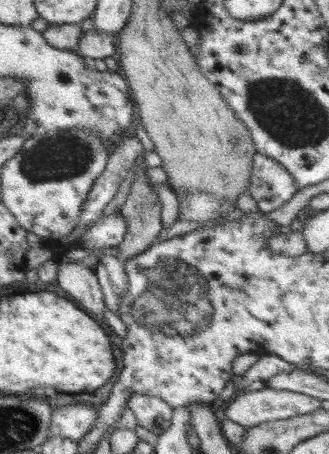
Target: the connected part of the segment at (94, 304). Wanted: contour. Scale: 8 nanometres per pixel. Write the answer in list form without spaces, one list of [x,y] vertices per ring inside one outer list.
[[[62,262],[56,284],[88,314],[104,317],[105,300],[95,272],[83,262]]]

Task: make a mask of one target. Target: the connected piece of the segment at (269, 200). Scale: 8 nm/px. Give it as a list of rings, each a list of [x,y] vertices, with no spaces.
[[[258,152],[254,155],[254,176],[262,180],[262,213],[286,204],[297,191],[297,184],[286,168]]]

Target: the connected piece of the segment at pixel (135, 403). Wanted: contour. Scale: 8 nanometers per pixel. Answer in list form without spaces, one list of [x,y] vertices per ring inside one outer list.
[[[134,393],[128,397],[127,408],[135,414],[138,424],[157,436],[169,430],[173,408],[157,396]]]

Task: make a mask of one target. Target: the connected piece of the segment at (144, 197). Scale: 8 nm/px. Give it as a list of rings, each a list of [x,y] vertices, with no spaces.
[[[142,152],[142,155],[138,155],[136,161],[134,161],[134,165],[132,165],[132,169],[135,169],[136,179],[132,182],[129,197],[120,210],[127,220],[124,241],[118,247],[121,261],[131,258],[131,256],[150,247],[163,229],[161,223],[161,201],[158,195],[154,193],[152,183],[150,183],[146,175],[148,168],[144,164],[144,154],[145,152]]]

